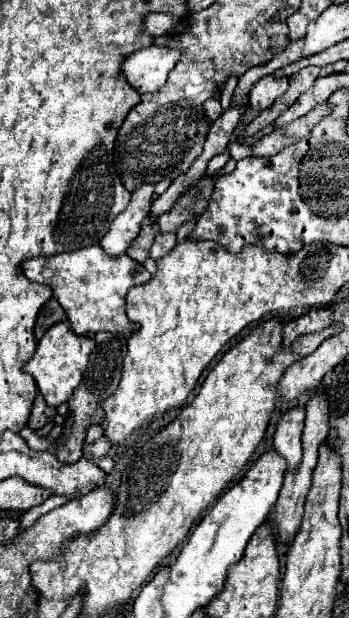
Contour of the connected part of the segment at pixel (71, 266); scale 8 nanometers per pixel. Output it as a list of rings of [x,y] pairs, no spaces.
[[[90,245],[70,253],[52,257],[36,257],[22,263],[24,275],[34,283],[44,283],[52,289],[54,299],[66,311],[72,331],[78,335],[110,331],[110,333],[134,333],[134,325],[126,317],[126,293],[130,287],[146,283],[152,275],[126,253],[110,257],[100,245]]]

